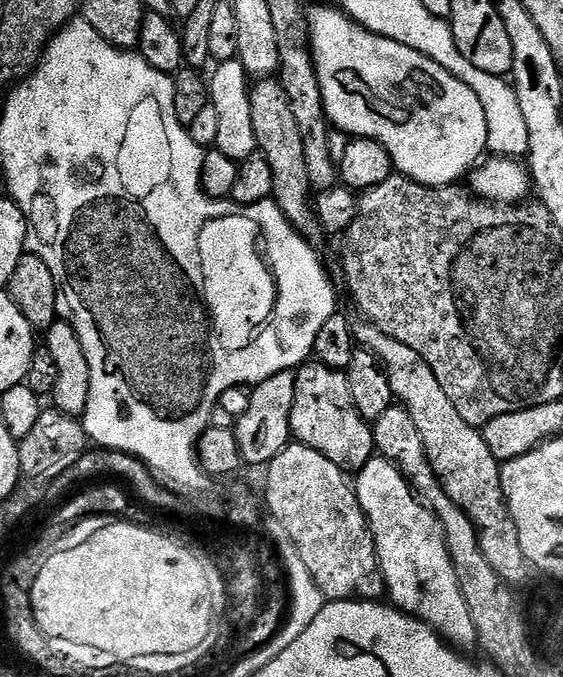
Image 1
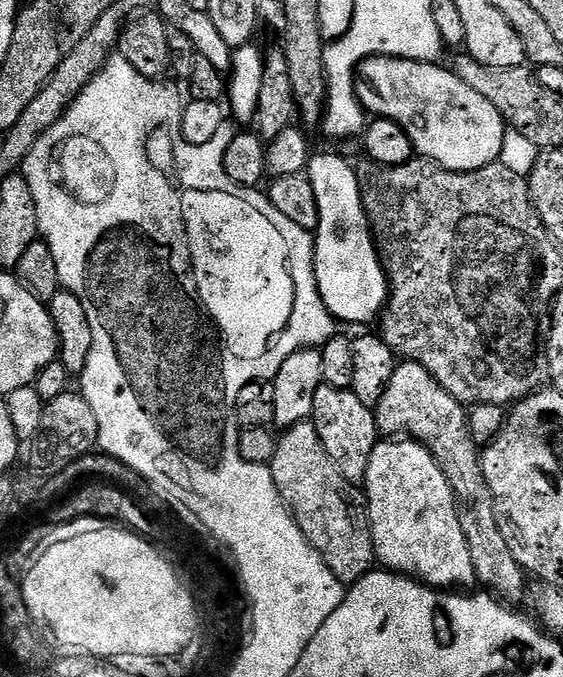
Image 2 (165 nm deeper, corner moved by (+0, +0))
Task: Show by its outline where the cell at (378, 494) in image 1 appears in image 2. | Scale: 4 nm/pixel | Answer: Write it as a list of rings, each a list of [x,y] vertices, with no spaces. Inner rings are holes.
[[[388,438],[377,443],[370,454],[370,466],[366,470],[362,492],[366,497],[368,525],[372,531],[376,559],[387,571],[437,590],[456,590],[461,587],[459,584],[477,583],[474,558],[470,558],[470,546],[466,546],[466,534],[462,534],[456,496],[450,490],[450,482],[446,482],[446,474],[442,474],[438,462],[434,462],[421,444],[407,438]]]

